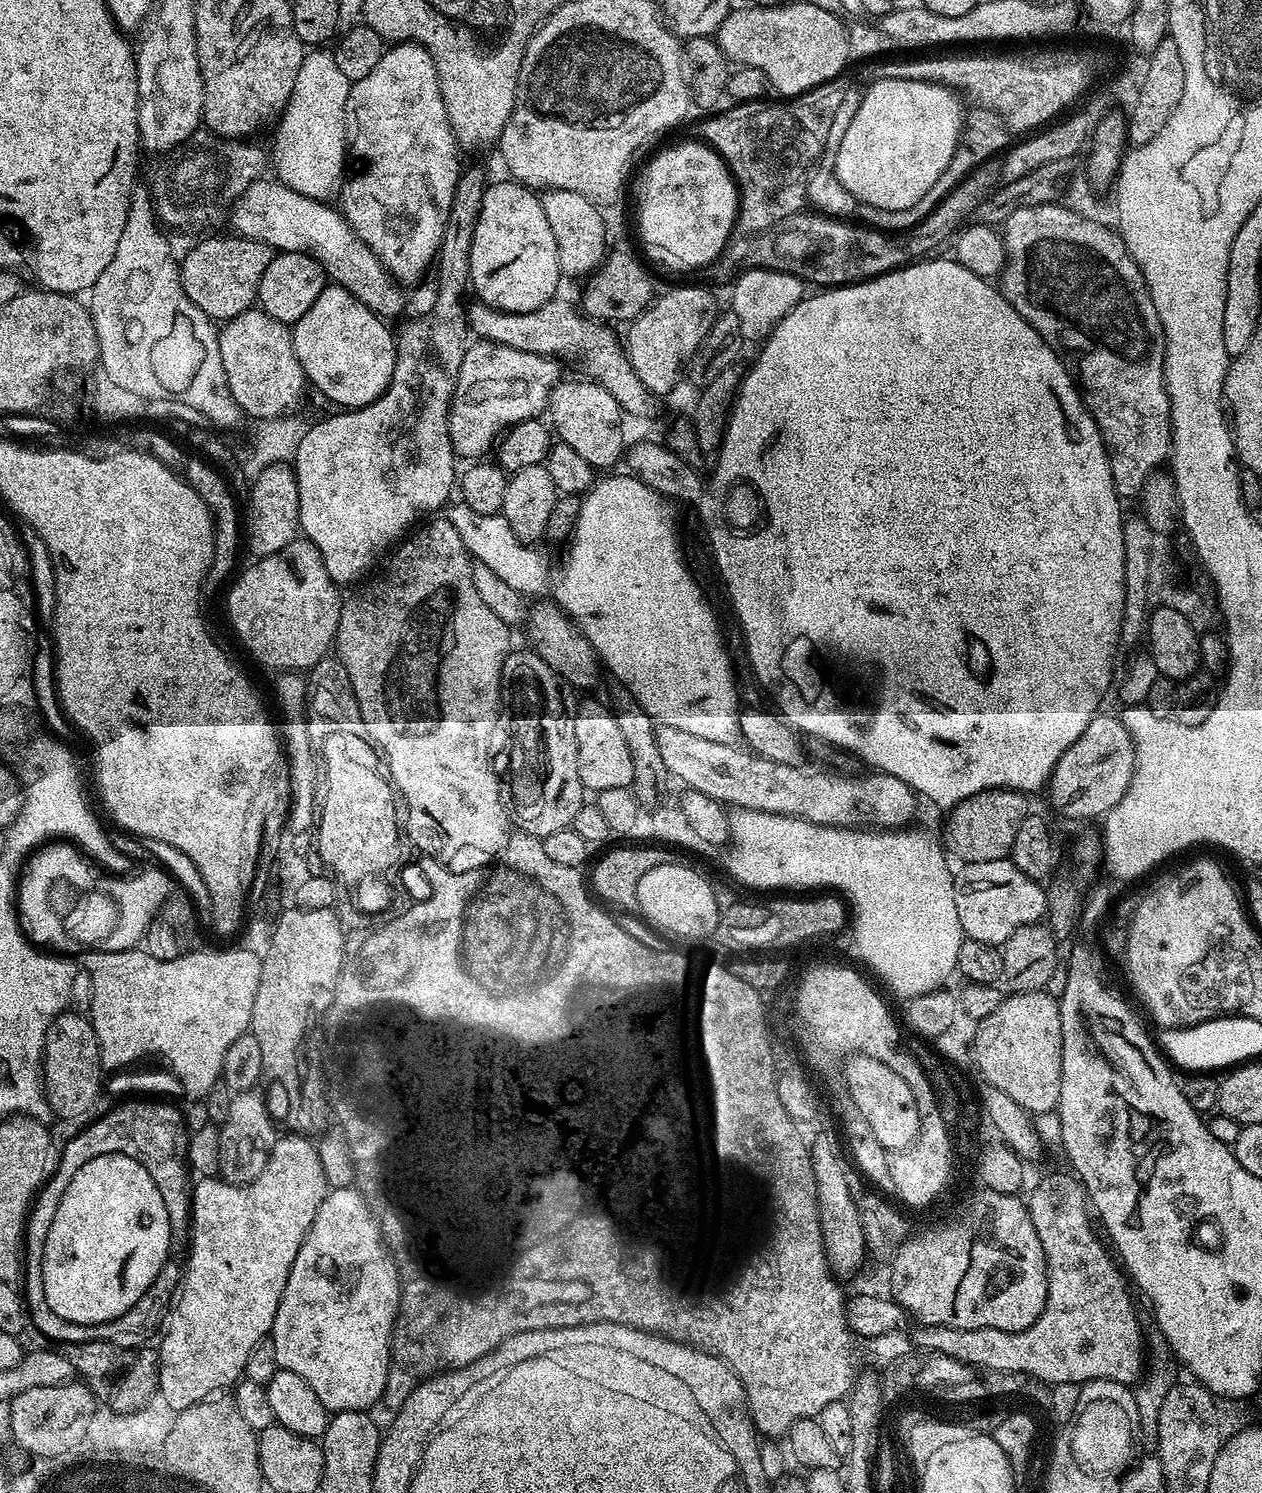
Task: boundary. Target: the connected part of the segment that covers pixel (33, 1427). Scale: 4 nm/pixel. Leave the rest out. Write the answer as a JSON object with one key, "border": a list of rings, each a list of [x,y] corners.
{"border":[[[67,1382],[50,1386],[34,1386],[32,1389],[23,1390],[23,1392],[11,1400],[8,1409],[12,1412],[12,1416],[7,1420],[6,1424],[7,1427],[11,1429],[15,1441],[19,1443],[24,1450],[35,1449],[36,1452],[64,1452],[64,1448],[72,1448],[72,1444],[76,1444],[76,1442],[80,1440],[80,1436],[84,1436],[84,1430],[88,1428],[88,1416],[93,1415],[97,1410],[98,1401],[96,1397],[93,1396],[92,1391],[89,1390],[87,1384],[83,1382],[75,1383],[76,1384],[74,1384],[74,1382]]]}

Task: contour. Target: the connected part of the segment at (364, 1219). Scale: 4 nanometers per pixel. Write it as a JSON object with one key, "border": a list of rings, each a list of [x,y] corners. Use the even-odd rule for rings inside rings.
{"border":[[[333,1187],[320,1204],[314,1222],[308,1227],[308,1232],[304,1235],[298,1254],[292,1263],[292,1269],[286,1282],[286,1290],[280,1299],[280,1305],[276,1311],[270,1333],[270,1343],[276,1355],[277,1365],[298,1374],[298,1378],[304,1379],[310,1385],[310,1390],[314,1390],[314,1394],[318,1394],[318,1402],[322,1402],[322,1406],[332,1414],[337,1412],[363,1412],[371,1409],[371,1404],[379,1405],[381,1403],[390,1367],[388,1347],[392,1344],[392,1336],[394,1337],[396,1311],[400,1309],[401,1273],[398,1271],[395,1259],[390,1255],[390,1252],[388,1256],[383,1242],[380,1241],[380,1232],[376,1229],[371,1214],[368,1213],[367,1202],[356,1191],[355,1187]]]}

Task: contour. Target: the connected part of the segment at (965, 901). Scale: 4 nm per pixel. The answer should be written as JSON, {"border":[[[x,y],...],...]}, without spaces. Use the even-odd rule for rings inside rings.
{"border":[[[1011,859],[964,864],[961,869],[961,872],[957,871],[953,875],[952,885],[954,886],[954,906],[958,906],[958,922],[967,939],[1003,946],[1019,927],[1039,924],[1045,919],[1048,906],[1045,889],[1037,881],[1022,874],[1022,870],[1018,870],[1018,866],[1013,864]]]}

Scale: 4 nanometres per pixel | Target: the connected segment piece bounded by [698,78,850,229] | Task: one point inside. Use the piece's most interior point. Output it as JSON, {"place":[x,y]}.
{"place":[769,145]}

